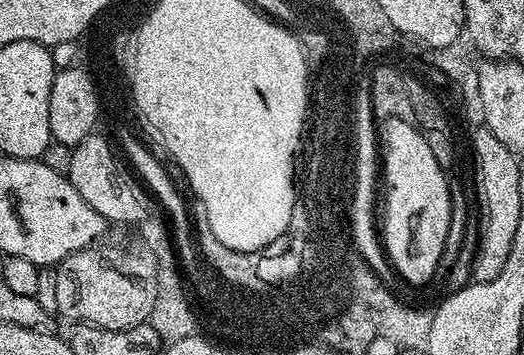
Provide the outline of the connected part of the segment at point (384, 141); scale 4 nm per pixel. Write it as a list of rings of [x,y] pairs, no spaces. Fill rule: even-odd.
[[[392,117],[385,119],[383,128],[380,130],[380,146],[384,151],[384,194],[386,190],[386,219],[381,219],[380,234],[384,239],[384,249],[386,257],[390,260],[390,265],[406,282],[411,282],[414,286],[422,286],[434,273],[438,270],[438,261],[442,258],[442,253],[446,250],[446,237],[450,234],[450,186],[446,183],[446,174],[444,171],[443,163],[436,160],[436,156],[432,154],[430,147],[430,140],[426,139],[421,129],[414,127],[412,123],[405,122],[405,117]]]

